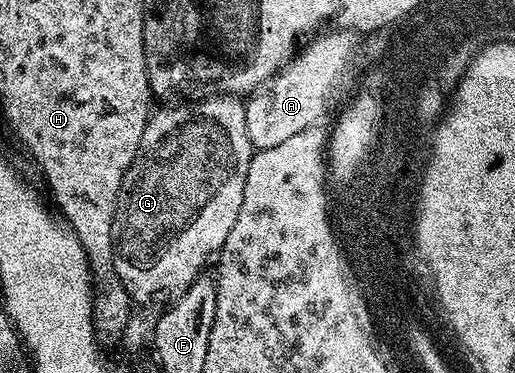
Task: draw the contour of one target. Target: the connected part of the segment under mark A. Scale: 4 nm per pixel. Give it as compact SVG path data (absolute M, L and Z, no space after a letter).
M348 30L329 32L332 33L313 37L311 43L305 49L303 47L264 89L257 91L245 103L246 128L253 149L272 148L290 140L308 126L317 125L326 111L353 93L358 80L353 33Z

